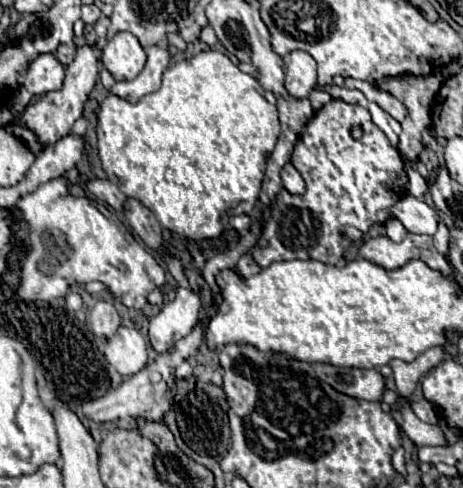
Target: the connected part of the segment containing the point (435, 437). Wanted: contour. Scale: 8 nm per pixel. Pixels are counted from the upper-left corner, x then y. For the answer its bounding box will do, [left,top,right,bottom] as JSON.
[401,409,447,447]

